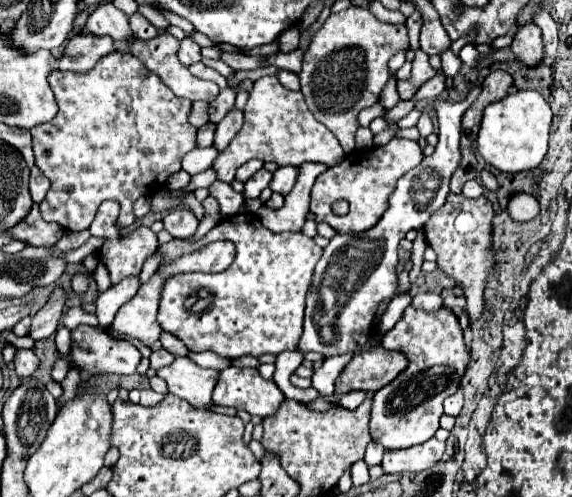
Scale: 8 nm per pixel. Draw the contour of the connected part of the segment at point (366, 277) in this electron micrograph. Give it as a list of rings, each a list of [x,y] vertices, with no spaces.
[[[475,85],[465,101],[449,103],[437,101],[437,145],[433,155],[425,157],[415,169],[397,181],[397,189],[389,199],[389,209],[383,219],[357,235],[335,235],[323,249],[323,255],[313,271],[313,281],[307,293],[305,327],[297,349],[301,353],[319,351],[324,357],[361,351],[367,343],[367,331],[373,327],[373,315],[381,301],[391,299],[397,291],[397,247],[409,229],[423,227],[431,213],[435,213],[449,193],[449,179],[461,165],[459,131],[465,109],[479,95],[481,85]]]

